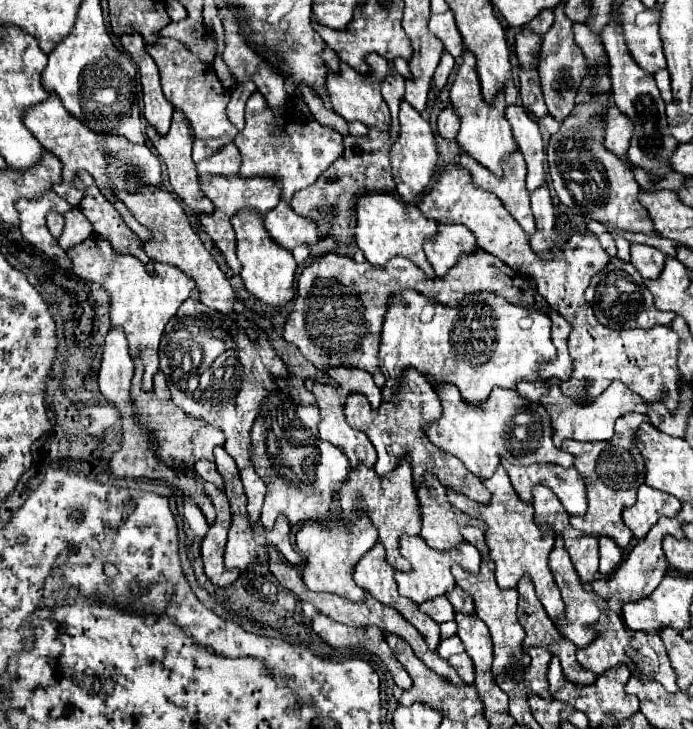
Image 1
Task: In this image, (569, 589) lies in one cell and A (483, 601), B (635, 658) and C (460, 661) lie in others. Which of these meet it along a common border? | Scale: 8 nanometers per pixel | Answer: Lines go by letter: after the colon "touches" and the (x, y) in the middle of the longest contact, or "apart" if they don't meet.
A: apart
B: touches (594, 629)
C: apart

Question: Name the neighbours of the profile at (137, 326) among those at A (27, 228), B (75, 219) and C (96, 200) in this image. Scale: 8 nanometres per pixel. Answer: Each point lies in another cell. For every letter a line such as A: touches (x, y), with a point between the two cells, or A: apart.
A: touches (70, 259)
B: touches (81, 241)
C: touches (126, 253)

